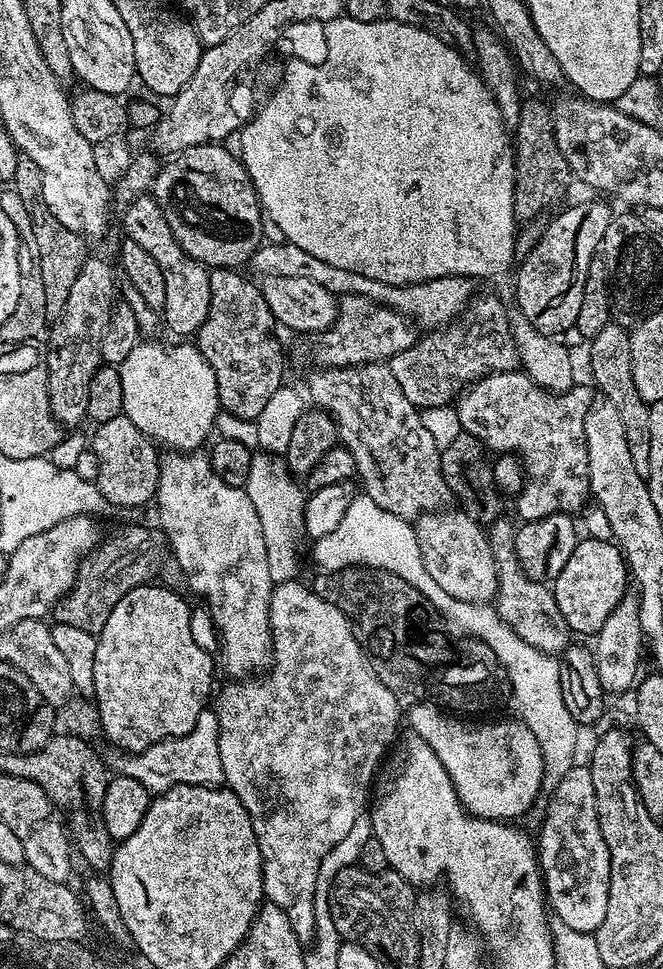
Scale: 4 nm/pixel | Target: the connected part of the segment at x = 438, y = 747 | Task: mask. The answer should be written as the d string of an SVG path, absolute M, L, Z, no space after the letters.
M412 702L406 708L406 724L408 720L411 735L422 738L422 742L438 754L438 762L446 766L446 774L450 774L450 782L454 782L454 790L464 809L481 820L515 821L515 816L522 815L535 802L540 788L545 787L544 759L538 738L534 738L532 731L519 719L511 719L497 724L471 724L468 721L471 719L449 714L441 705L431 702Z

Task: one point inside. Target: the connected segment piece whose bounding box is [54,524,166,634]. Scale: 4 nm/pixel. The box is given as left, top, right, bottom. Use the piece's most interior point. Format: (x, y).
(132, 556)

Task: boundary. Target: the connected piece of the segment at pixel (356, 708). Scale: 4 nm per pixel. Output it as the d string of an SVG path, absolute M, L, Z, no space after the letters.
M292 578L285 579L280 582L284 584L277 583L272 590L268 610L268 626L272 631L270 671L263 678L244 678L239 682L228 682L232 684L226 685L221 690L220 697L218 697L219 692L215 697L214 711L220 727L218 754L222 754L224 784L232 789L232 793L242 802L242 806L246 806L246 810L250 814L250 822L254 826L258 850L264 863L264 895L267 903L278 906L278 910L282 910L282 914L286 914L286 918L290 920L290 930L294 930L301 945L308 946L316 937L314 898L318 894L316 884L321 883L322 858L326 858L326 854L330 854L330 850L334 850L334 846L338 846L338 842L342 842L342 838L346 838L346 834L354 826L354 822L369 807L370 789L373 787L374 777L385 759L390 745L397 739L396 723L399 720L401 723L402 708L396 695L376 677L375 668L366 659L364 649L354 638L350 622L342 614L342 610L338 610L338 606L330 606L330 602L318 598L318 594L312 591L307 583L295 584L294 581L295 579Z

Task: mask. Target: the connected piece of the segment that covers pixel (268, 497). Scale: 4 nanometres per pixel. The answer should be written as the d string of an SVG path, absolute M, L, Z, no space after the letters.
M258 450L253 453L250 464L250 472L247 475L245 492L254 505L258 520L262 525L262 534L265 539L266 558L270 562L271 568L281 577L291 577L296 564L294 562L298 552L300 542L304 540L304 502L306 499L305 491L302 492L299 484L289 473L287 461L278 454L268 453Z

